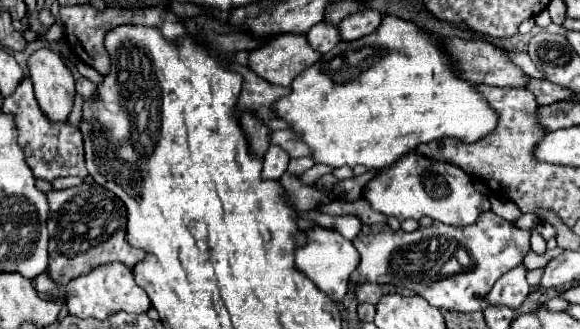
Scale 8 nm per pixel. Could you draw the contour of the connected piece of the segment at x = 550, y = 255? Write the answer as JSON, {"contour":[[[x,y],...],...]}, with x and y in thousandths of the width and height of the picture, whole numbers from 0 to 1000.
{"contour":[[[960,748],[955,757],[943,760],[941,769],[928,775],[919,763],[912,763],[903,781],[903,805],[909,824],[916,824],[928,815],[938,815],[940,805],[957,781],[971,769],[972,757]]]}

